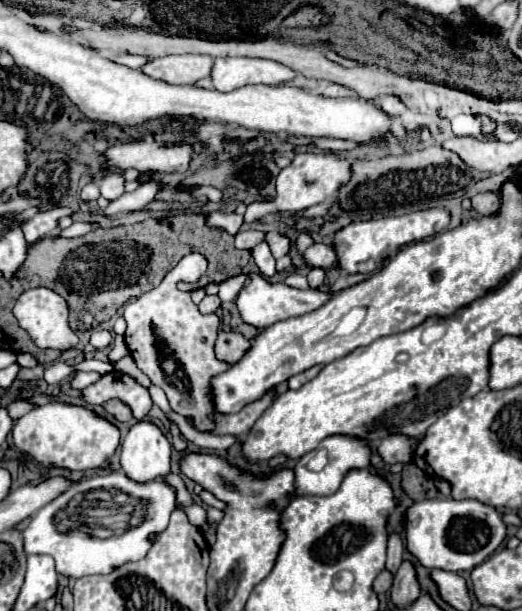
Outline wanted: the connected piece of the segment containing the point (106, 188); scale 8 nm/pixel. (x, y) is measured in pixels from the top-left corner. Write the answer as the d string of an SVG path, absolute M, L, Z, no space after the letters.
M107 172L101 180L101 196L107 200L117 200L125 192L125 178L121 172Z

